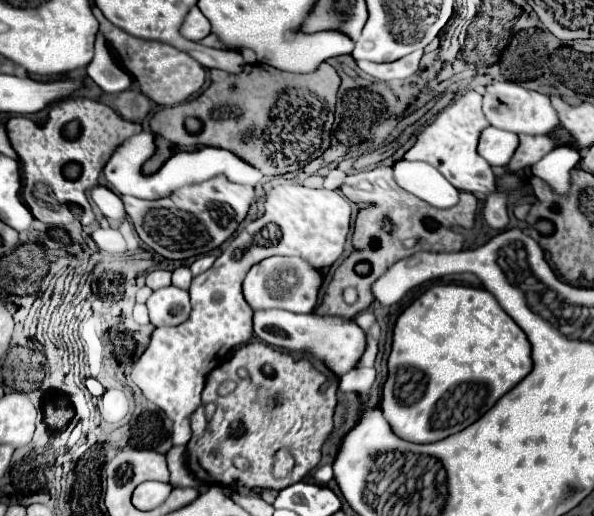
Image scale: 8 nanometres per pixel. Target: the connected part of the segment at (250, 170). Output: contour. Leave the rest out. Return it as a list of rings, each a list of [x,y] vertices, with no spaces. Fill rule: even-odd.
[[[142,132],[136,134],[132,138],[128,138],[108,160],[108,164],[104,166],[104,176],[108,180],[108,184],[112,186],[112,190],[120,196],[128,194],[128,196],[136,196],[136,198],[144,198],[144,200],[158,200],[164,198],[166,194],[172,194],[178,186],[190,184],[190,182],[202,182],[206,178],[214,178],[218,174],[226,174],[232,182],[240,182],[240,184],[258,184],[262,180],[262,172],[250,164],[246,164],[244,160],[240,160],[236,154],[228,152],[228,150],[220,150],[220,148],[200,148],[194,152],[178,152],[174,154],[158,172],[144,176],[142,174],[142,164],[154,154],[154,140],[150,132]]]

